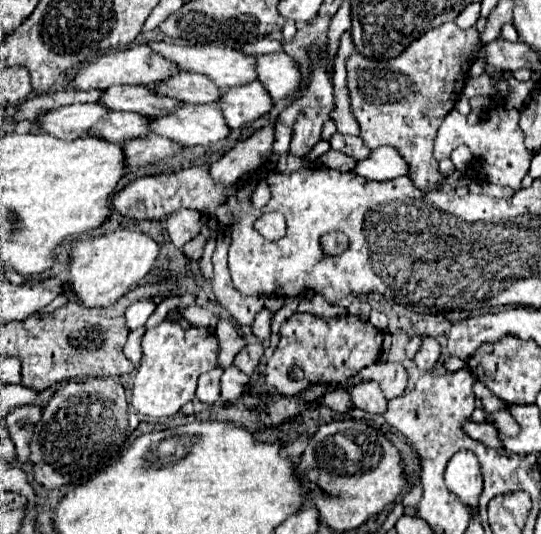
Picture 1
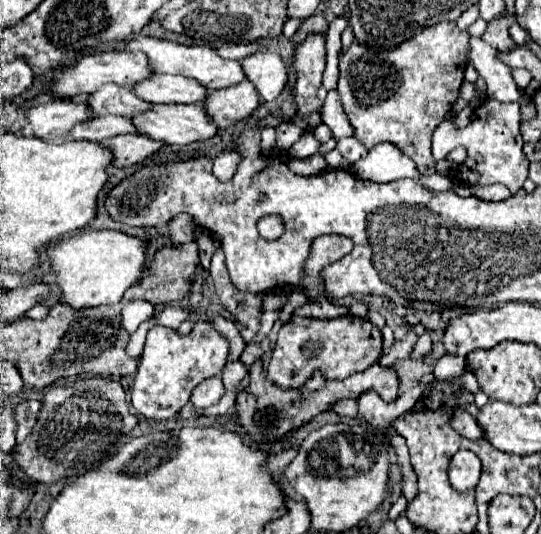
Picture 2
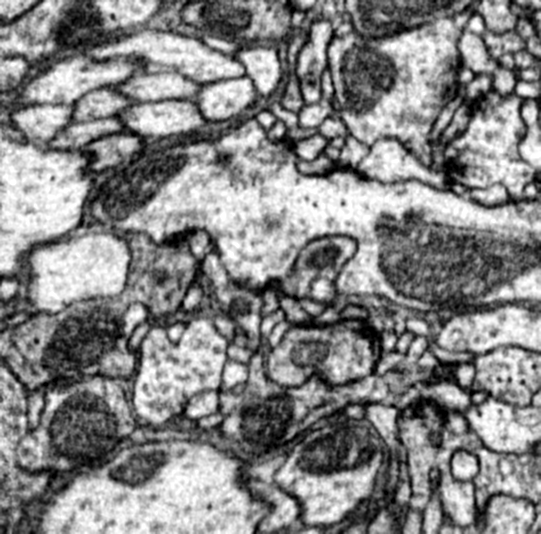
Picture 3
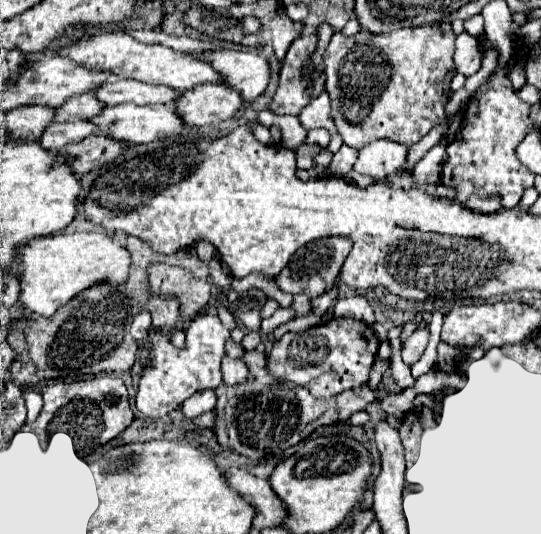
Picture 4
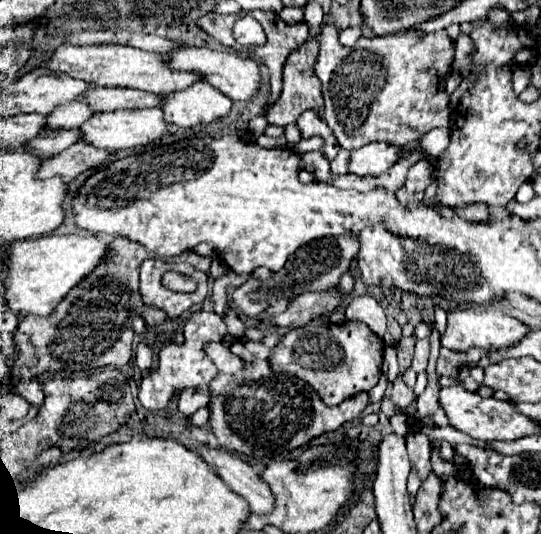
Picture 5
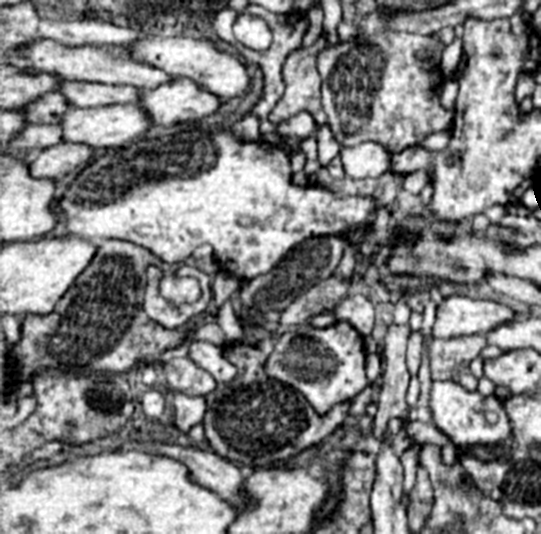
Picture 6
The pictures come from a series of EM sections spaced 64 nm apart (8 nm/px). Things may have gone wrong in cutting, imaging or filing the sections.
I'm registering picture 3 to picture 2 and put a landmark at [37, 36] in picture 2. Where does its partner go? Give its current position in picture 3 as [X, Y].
[35, 36]

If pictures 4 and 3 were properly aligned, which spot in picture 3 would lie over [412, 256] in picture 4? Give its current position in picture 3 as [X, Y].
[414, 258]

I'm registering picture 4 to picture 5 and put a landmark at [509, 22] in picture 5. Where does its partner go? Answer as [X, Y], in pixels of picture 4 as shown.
[508, 24]

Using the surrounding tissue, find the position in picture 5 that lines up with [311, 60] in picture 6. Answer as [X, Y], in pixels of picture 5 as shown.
[309, 66]

